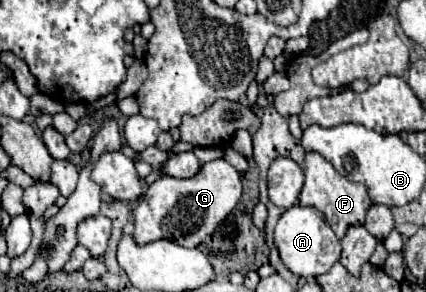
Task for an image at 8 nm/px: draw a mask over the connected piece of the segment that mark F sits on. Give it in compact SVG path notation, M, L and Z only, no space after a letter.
M316 152L306 154L304 174L306 174L306 182L304 182L304 188L298 198L300 206L312 206L312 208L320 210L326 216L328 224L332 226L332 230L336 232L338 238L344 238L344 234L350 226L364 224L364 216L366 216L368 208L372 206L364 184L356 184L356 182L346 180L344 176L338 176L334 166L324 156L320 156Z

